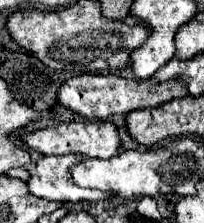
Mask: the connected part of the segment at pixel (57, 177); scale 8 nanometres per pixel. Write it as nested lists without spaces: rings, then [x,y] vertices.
[[[59,155],[59,157],[41,157],[29,167],[27,187],[35,197],[47,201],[101,201],[113,199],[115,193],[101,189],[83,189],[77,187],[71,169],[83,161],[83,155]]]

